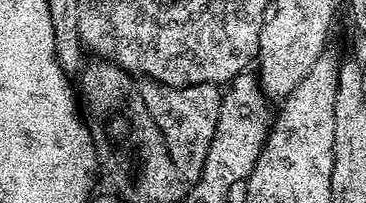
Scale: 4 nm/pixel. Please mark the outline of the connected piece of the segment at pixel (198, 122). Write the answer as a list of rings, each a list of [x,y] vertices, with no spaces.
[[[143,79],[138,89],[140,98],[144,98],[144,106],[148,106],[148,114],[152,114],[152,122],[156,122],[156,126],[160,126],[160,134],[164,134],[168,154],[172,154],[175,177],[185,182],[198,180],[200,174],[204,174],[204,158],[208,158],[208,150],[215,147],[214,135],[220,131],[218,108],[223,93],[219,85],[193,84],[177,88]]]

